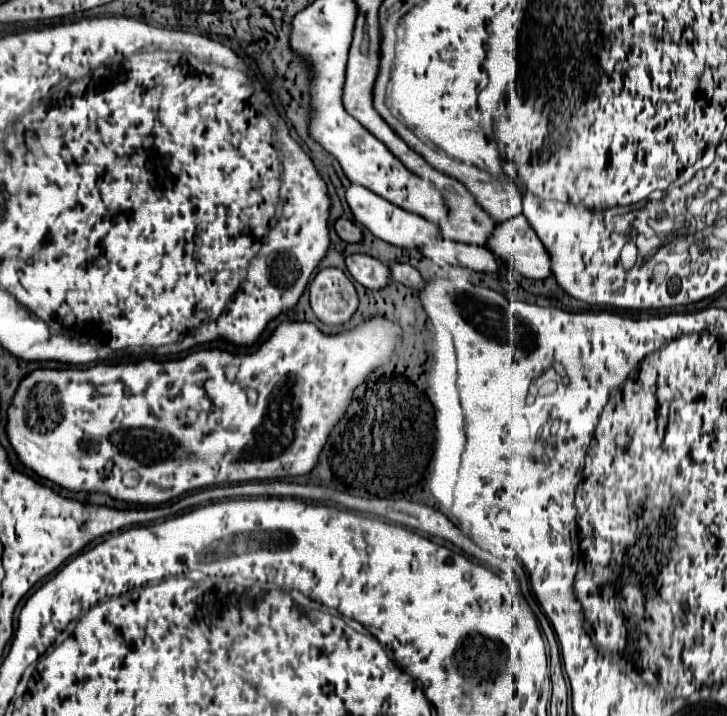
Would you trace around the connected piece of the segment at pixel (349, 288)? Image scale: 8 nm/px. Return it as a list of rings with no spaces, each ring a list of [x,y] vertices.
[[[339,268],[321,270],[309,284],[311,310],[325,326],[341,326],[353,318],[359,298],[353,282]]]

